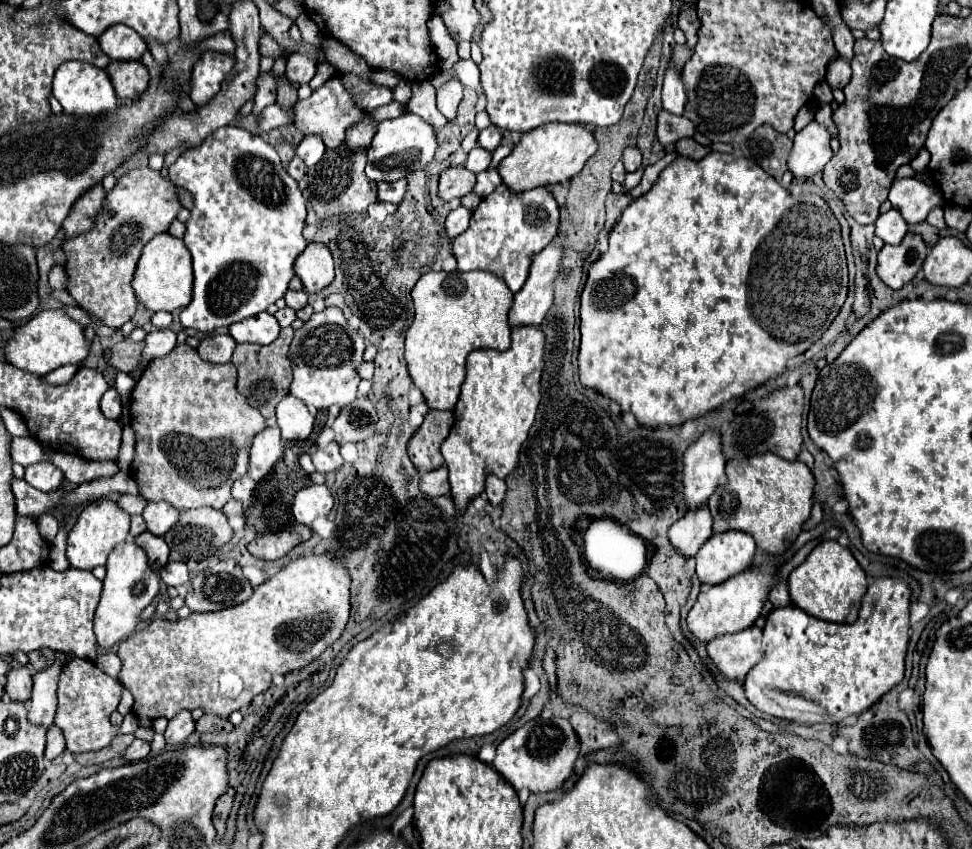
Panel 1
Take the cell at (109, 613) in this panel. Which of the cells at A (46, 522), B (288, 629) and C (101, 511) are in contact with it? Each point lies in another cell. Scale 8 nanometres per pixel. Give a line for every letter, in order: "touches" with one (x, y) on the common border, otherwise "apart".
A: apart
B: touches (131, 633)
C: touches (112, 550)

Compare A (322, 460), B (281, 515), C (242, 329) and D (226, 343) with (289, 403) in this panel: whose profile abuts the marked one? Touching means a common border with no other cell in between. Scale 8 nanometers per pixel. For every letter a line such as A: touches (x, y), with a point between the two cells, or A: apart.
A: apart
B: touches (294, 440)
C: apart
D: apart

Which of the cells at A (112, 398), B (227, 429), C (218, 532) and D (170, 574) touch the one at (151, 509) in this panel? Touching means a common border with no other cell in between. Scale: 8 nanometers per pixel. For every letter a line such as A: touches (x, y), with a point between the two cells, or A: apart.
A: apart
B: touches (166, 501)
C: touches (174, 524)
D: apart

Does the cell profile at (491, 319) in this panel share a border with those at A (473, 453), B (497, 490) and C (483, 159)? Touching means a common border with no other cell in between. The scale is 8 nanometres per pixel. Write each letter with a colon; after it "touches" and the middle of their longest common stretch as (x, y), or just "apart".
A: touches (476, 350)
B: apart
C: apart

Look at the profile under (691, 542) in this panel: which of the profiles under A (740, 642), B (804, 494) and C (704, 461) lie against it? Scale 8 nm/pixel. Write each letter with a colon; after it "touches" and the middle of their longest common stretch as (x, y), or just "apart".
A: apart
B: touches (711, 518)
C: touches (696, 508)

